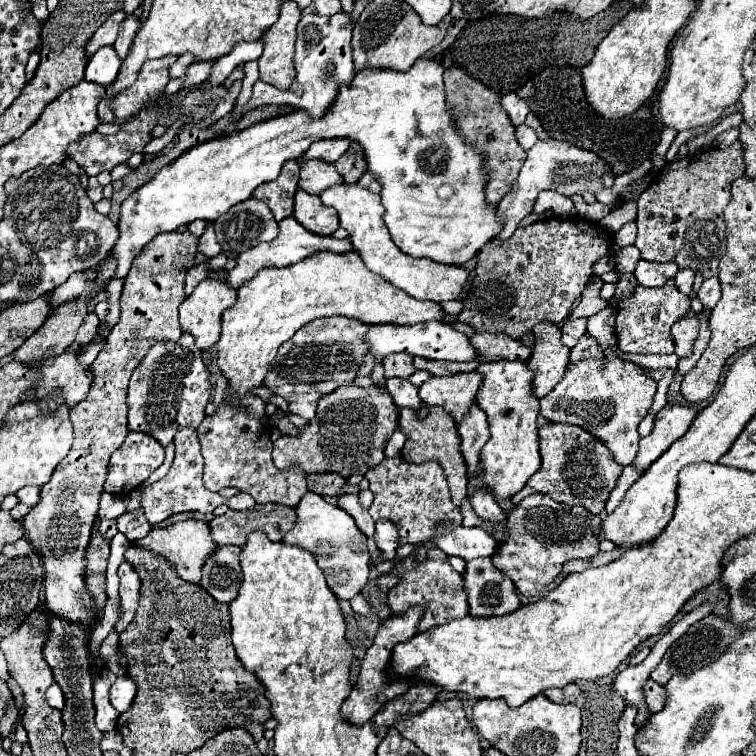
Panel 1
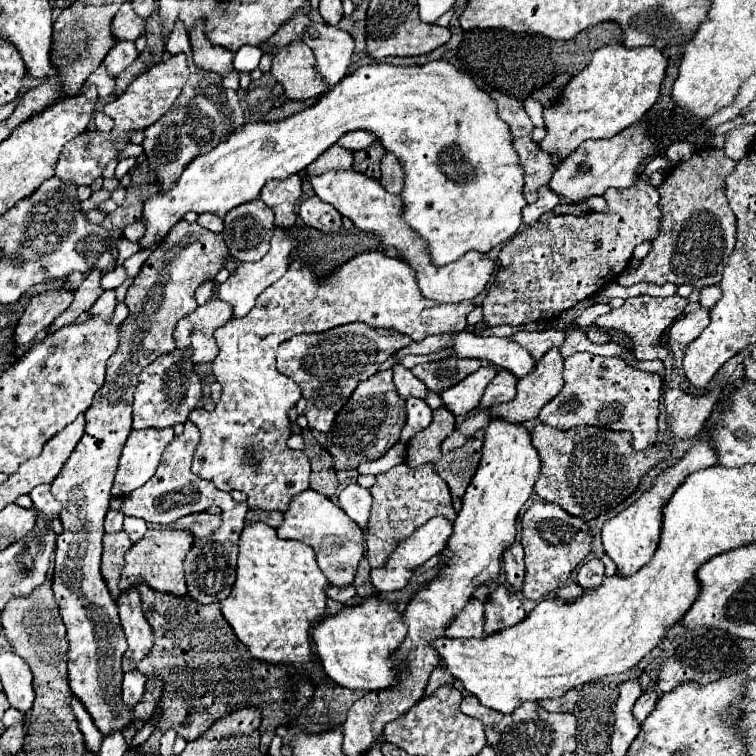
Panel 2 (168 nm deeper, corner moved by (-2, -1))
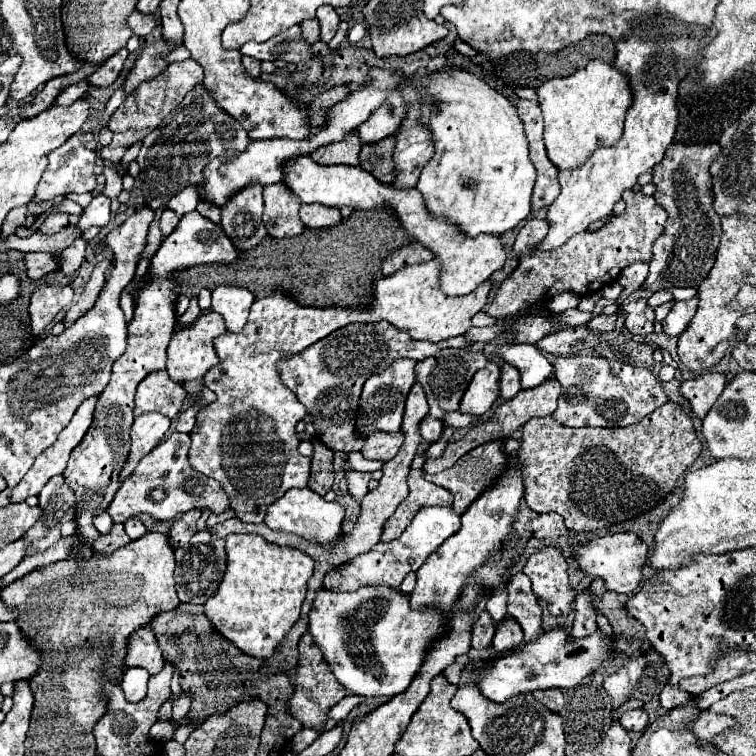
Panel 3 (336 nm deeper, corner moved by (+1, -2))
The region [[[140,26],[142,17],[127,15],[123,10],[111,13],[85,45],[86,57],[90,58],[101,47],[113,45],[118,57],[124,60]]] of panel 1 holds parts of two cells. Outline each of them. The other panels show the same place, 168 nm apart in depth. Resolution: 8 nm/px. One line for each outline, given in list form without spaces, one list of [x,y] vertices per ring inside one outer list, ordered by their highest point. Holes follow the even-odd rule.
[[[123,10],[116,11],[108,16],[108,19],[94,32],[94,35],[92,35],[85,45],[85,55],[87,58],[90,58],[101,47],[115,43],[119,27],[126,16],[127,13],[124,13]]]
[[[133,14],[127,15],[121,23],[116,41],[113,43],[116,54],[121,60],[128,55],[132,40],[140,26],[142,26],[142,17],[136,17]]]

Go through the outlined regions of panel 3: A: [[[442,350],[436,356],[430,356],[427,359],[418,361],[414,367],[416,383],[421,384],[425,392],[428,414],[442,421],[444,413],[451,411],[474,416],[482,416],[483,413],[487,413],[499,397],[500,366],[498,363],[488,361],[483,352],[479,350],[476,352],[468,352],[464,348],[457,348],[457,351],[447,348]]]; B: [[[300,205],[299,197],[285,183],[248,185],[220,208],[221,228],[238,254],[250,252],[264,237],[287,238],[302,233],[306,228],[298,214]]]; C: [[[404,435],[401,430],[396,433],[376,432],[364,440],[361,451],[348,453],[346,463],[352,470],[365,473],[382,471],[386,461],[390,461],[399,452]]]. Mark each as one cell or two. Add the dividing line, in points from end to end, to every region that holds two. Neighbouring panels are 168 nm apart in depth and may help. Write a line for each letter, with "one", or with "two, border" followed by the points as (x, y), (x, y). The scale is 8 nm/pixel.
A: two, border (488, 361), (468, 382), (466, 389), (460, 396), (456, 410)
B: two, border (263, 186), (261, 192), (263, 200), (261, 220), (268, 235)
C: two, border (361, 451), (367, 459), (375, 458), (384, 462)

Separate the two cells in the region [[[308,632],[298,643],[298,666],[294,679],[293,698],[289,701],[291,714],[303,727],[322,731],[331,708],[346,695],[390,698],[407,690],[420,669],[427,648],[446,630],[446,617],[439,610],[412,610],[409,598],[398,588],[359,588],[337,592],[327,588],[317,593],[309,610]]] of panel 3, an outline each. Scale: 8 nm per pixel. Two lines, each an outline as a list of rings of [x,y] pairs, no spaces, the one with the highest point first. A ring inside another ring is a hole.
[[[327,588],[317,593],[309,610],[308,632],[331,669],[332,676],[348,694],[390,698],[407,690],[420,669],[427,648],[446,630],[446,617],[439,610],[412,610],[409,598],[398,588],[359,588],[337,592]]]
[[[309,632],[302,635],[298,643],[298,651],[297,676],[293,681],[294,693],[289,701],[289,709],[291,714],[303,724],[303,727],[322,731],[328,716],[331,715],[331,708],[348,695],[348,691],[335,680],[335,676],[332,676],[329,665],[324,661],[322,653]]]

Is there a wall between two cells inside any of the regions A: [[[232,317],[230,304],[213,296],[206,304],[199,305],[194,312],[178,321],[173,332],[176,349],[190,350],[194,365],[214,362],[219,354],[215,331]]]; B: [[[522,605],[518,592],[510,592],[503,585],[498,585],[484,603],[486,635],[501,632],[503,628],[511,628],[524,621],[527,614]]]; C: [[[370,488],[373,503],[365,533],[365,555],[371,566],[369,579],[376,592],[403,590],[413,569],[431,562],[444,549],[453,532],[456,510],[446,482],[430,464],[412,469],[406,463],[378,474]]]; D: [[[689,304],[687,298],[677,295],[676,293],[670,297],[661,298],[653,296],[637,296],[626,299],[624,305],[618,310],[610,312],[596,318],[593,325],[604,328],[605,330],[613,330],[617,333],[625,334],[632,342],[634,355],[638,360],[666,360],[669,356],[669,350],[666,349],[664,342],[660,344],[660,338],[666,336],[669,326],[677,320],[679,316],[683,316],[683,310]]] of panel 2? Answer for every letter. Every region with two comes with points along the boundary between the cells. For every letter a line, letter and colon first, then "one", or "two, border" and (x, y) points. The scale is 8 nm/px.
A: one
B: one
C: two, border (452, 521), (444, 515), (434, 515), (403, 538), (381, 566), (371, 567)
D: one

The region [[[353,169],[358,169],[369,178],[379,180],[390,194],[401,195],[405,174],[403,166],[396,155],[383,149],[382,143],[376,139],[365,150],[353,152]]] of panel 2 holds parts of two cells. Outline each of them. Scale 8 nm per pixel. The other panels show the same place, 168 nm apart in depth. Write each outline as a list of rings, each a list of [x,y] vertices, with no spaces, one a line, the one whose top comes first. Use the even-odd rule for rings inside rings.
[[[376,139],[371,146],[365,150],[357,150],[353,152],[353,169],[358,169],[369,178],[379,180],[381,177],[381,161],[386,150],[383,149],[382,143]]]
[[[386,151],[381,161],[380,184],[390,194],[401,195],[403,180],[405,180],[405,174],[402,164],[399,163],[396,155],[391,155],[390,152]]]

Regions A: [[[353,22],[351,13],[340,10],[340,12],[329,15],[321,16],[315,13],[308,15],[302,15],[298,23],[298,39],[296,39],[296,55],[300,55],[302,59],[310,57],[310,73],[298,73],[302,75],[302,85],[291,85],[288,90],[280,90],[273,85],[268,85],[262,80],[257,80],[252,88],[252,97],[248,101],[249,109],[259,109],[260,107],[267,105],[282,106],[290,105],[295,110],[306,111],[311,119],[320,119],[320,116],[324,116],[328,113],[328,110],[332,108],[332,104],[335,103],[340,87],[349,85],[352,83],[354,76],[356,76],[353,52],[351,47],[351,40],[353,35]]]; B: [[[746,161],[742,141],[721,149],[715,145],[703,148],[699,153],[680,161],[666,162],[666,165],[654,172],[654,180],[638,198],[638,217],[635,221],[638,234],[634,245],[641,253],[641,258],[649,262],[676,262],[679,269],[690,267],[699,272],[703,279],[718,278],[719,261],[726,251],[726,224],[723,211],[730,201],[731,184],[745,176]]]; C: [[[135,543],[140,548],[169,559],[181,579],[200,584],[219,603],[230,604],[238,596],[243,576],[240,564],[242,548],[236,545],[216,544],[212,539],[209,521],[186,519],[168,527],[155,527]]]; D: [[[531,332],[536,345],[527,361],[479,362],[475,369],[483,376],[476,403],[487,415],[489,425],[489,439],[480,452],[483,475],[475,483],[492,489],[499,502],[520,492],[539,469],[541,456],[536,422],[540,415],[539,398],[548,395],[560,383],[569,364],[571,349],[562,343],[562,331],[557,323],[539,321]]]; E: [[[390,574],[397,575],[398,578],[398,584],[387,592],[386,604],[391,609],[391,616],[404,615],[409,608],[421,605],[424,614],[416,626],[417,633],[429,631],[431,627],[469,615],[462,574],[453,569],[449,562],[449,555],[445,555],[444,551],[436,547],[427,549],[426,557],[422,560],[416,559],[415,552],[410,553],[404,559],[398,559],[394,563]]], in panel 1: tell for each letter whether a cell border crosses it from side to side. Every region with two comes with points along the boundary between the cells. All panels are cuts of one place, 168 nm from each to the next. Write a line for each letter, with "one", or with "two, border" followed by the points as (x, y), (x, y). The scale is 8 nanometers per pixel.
A: one
B: one
C: two, border (218, 545), (214, 553), (203, 564), (200, 583)
D: two, border (527, 360), (528, 365), (535, 372), (532, 382), (533, 392), (539, 397)
E: one

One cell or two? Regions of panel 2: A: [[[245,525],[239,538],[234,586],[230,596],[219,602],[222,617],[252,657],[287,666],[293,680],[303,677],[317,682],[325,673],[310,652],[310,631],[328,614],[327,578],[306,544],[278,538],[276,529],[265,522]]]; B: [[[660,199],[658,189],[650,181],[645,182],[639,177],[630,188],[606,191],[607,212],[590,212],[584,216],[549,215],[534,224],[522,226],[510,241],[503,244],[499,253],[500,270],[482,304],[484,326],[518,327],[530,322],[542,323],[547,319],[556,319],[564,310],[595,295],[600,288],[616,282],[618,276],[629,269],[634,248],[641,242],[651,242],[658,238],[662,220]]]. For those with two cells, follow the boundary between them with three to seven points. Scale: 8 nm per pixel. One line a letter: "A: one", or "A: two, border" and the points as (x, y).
A: one
B: one

